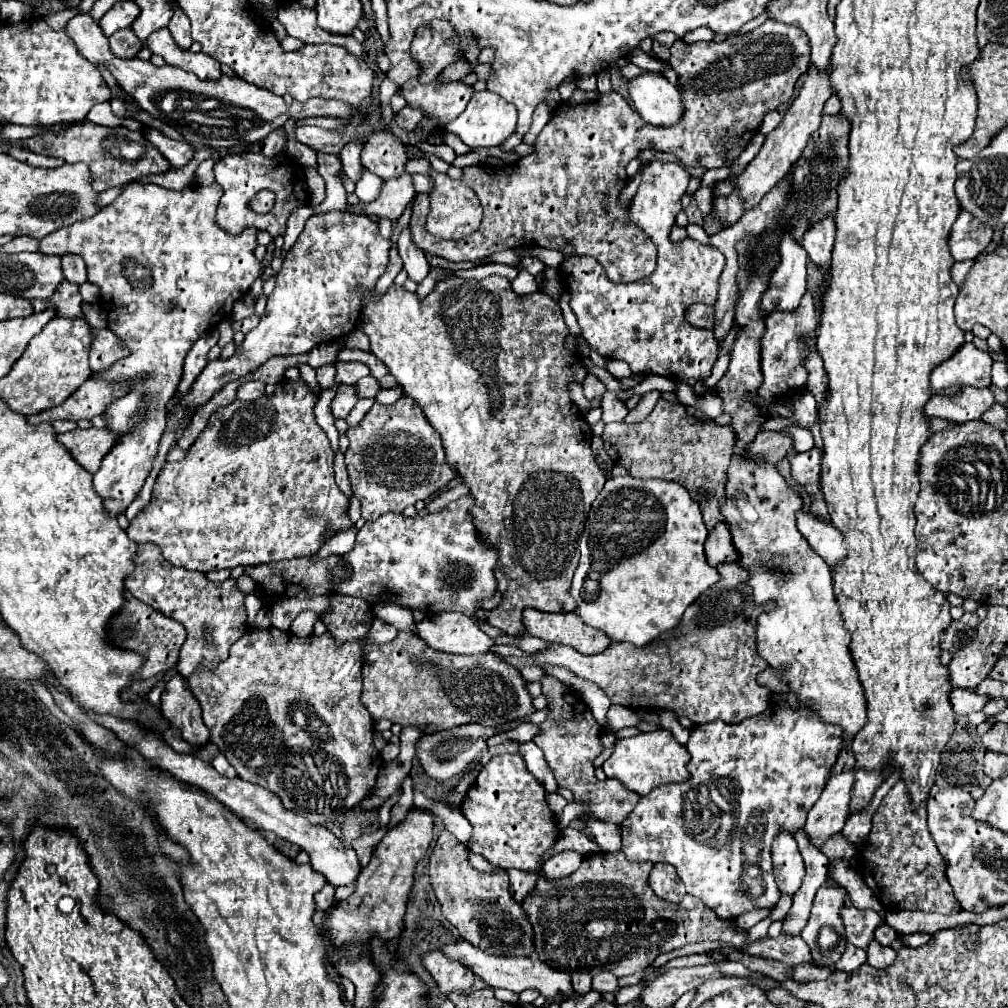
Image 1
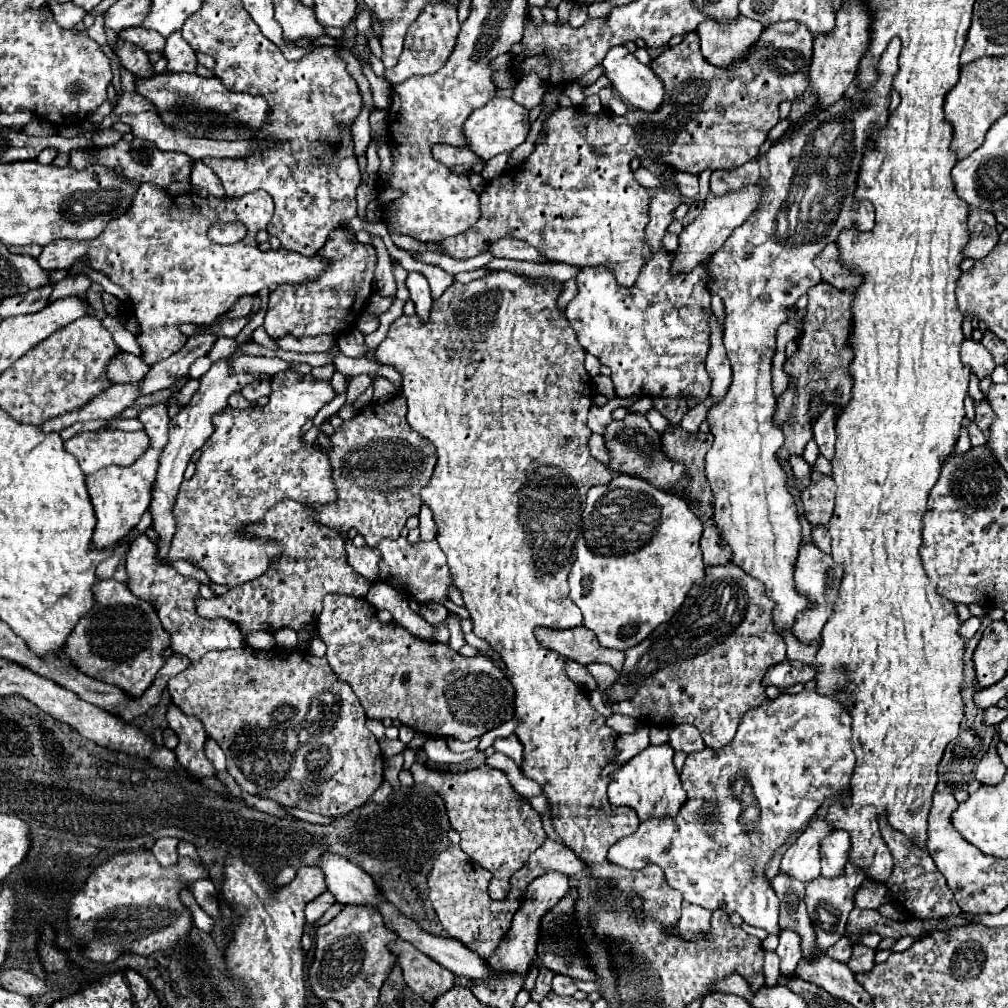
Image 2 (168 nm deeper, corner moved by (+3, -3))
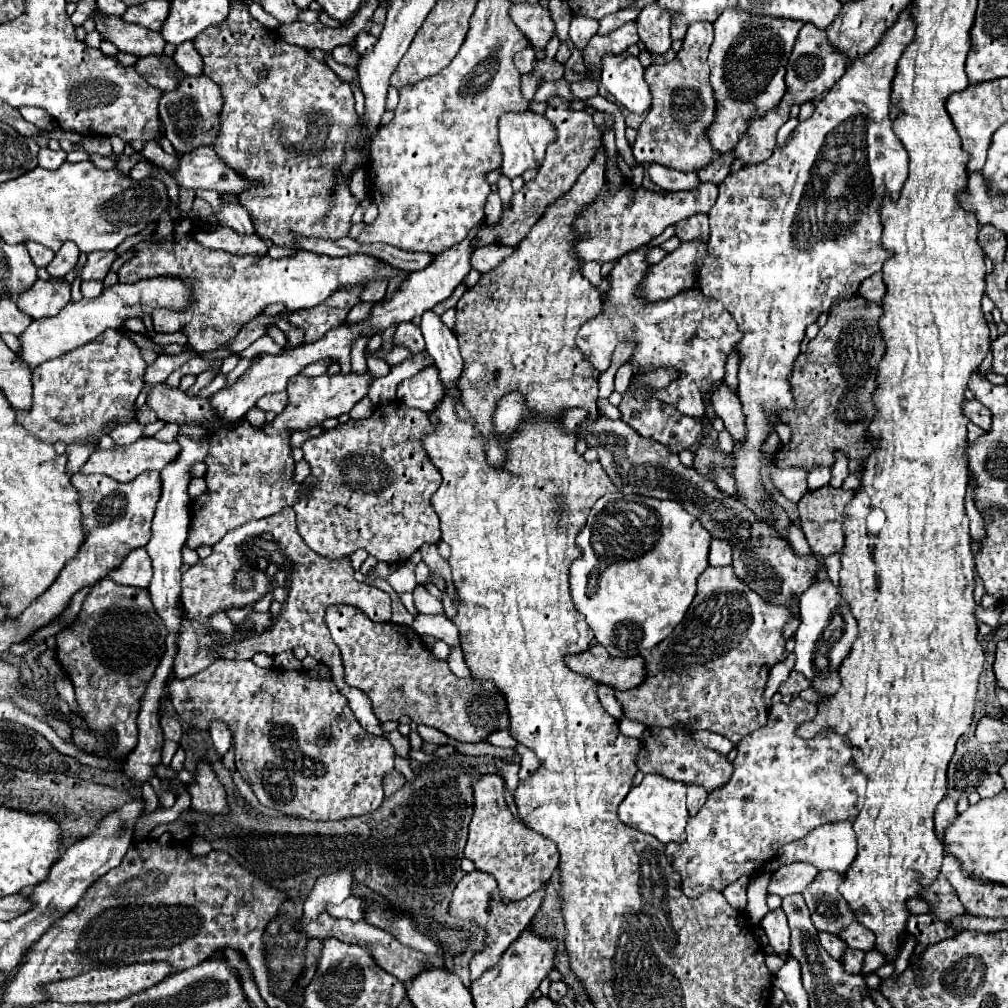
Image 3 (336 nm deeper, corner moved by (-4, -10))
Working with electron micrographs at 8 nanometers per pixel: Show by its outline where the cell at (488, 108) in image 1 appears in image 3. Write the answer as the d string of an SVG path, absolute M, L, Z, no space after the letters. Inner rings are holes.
M532 111L504 113L500 117L500 145L502 145L502 153L504 153L500 169L510 179L522 175L526 169L538 169L544 161L546 147L554 141L556 141L556 129L544 115L536 115Z

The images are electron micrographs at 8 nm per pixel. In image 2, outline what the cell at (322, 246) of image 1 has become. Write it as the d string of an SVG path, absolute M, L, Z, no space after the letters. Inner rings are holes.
M335 228L325 246L317 252L319 258L331 262L319 278L311 282L301 282L297 288L293 284L281 284L269 294L269 308L265 316L265 330L273 340L287 334L295 338L303 336L343 336L355 328L359 314L365 310L373 294L373 272L377 266L375 248L371 244L361 244L349 228Z

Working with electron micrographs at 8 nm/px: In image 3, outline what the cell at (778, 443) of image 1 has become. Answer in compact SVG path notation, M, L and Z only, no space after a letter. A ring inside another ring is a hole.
M860 295L842 301L842 305L836 305L828 313L826 325L808 343L806 355L798 357L794 377L790 377L796 409L780 415L782 423L792 429L792 441L778 449L774 457L778 467L802 467L812 471L816 467L832 467L836 451L842 451L848 459L862 461L874 451L878 441L866 437L866 433L876 413L872 395L878 387L878 363L884 355L884 339L878 327L880 315L882 305L866 301ZM798 389L802 389L802 393L798 393ZM808 393L818 395L814 399L814 395Z

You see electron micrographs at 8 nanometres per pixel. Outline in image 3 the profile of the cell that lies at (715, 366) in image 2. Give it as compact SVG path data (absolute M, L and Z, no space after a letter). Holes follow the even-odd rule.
M722 383L718 391L714 391L712 405L718 417L722 417L726 431L732 435L734 445L740 445L742 441L746 441L746 417L742 413L742 403L738 401L738 395L734 395L726 387L726 383Z

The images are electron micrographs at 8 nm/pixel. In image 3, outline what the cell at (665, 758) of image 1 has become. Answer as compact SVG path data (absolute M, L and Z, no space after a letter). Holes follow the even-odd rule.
M646 775L644 781L632 787L626 799L620 803L618 815L628 827L636 827L648 835L654 835L662 843L682 843L684 829L690 817L686 809L686 785L670 781L666 777Z

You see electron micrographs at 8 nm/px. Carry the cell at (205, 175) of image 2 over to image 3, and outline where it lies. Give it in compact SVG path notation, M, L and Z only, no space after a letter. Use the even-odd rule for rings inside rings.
M222 201L222 209L220 209L220 213L216 217L218 217L220 225L232 227L238 235L254 235L250 215L240 203L224 203Z

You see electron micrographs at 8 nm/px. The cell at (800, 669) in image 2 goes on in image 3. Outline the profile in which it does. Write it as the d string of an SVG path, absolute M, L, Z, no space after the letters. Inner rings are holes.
M793 670L789 678L780 685L778 692L781 695L798 695L800 691L808 689L809 687L810 681L802 673Z

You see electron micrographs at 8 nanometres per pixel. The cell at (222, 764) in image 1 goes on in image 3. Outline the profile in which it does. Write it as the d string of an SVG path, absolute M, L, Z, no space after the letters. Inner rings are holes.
M212 719L212 721L208 723L208 731L210 731L210 735L212 735L216 753L224 755L224 753L230 749L230 741L232 741L232 733L230 733L228 725L226 725L222 719Z

